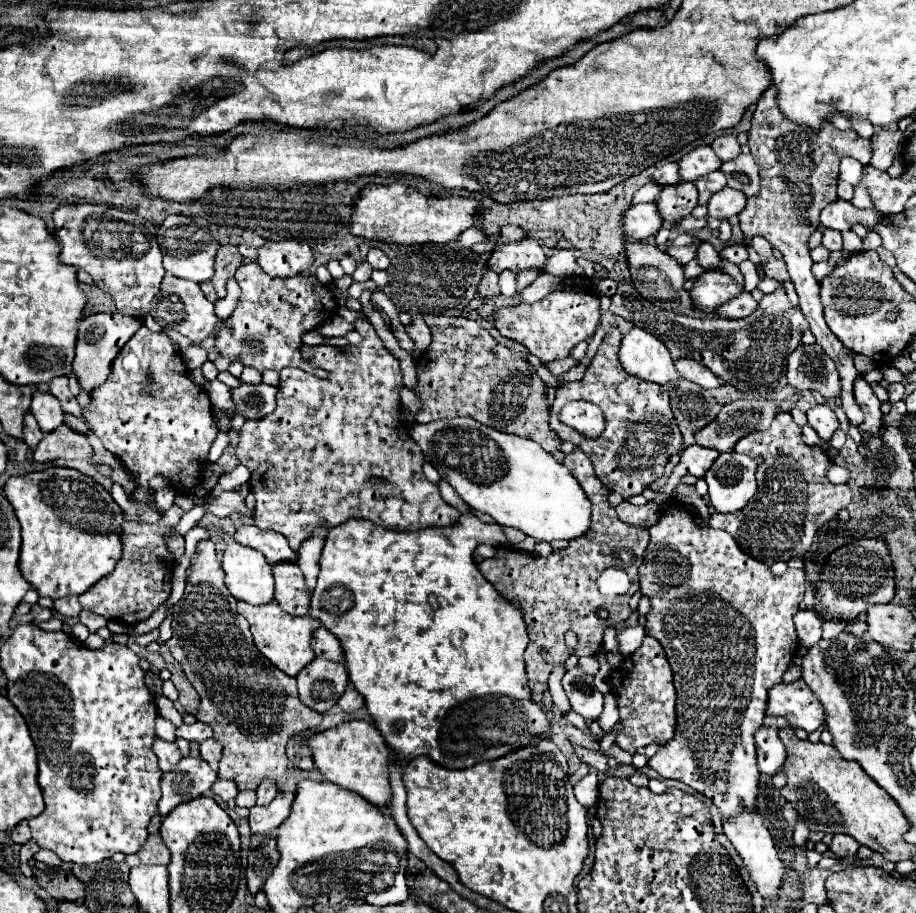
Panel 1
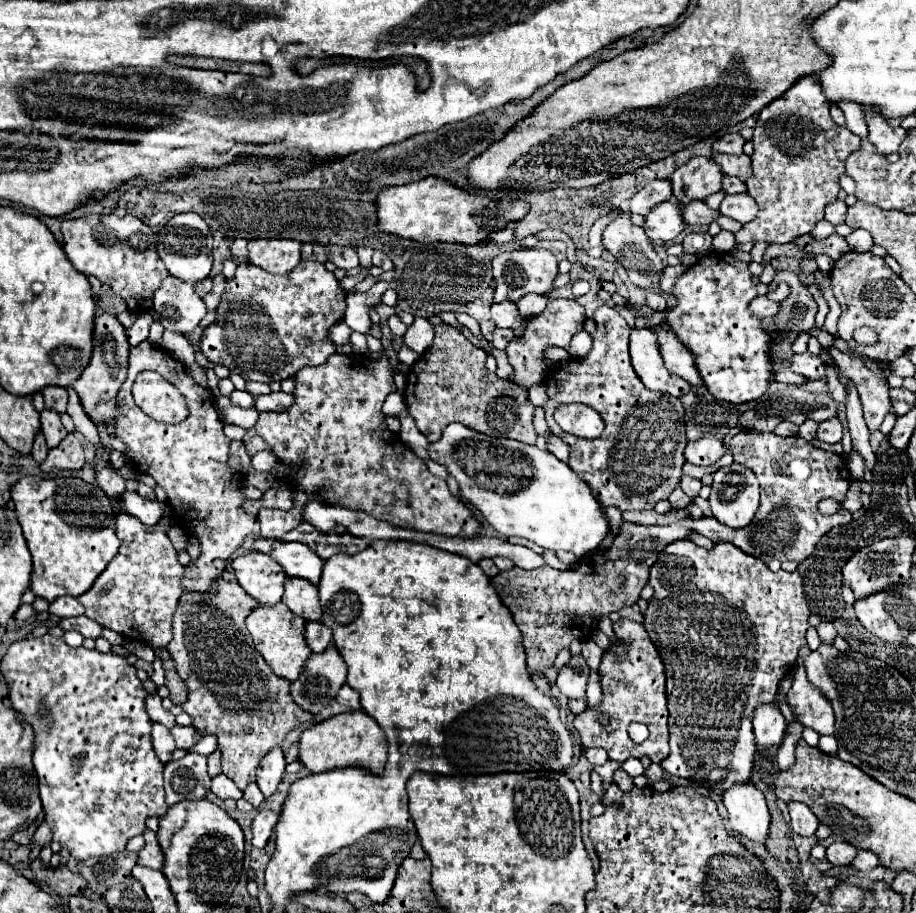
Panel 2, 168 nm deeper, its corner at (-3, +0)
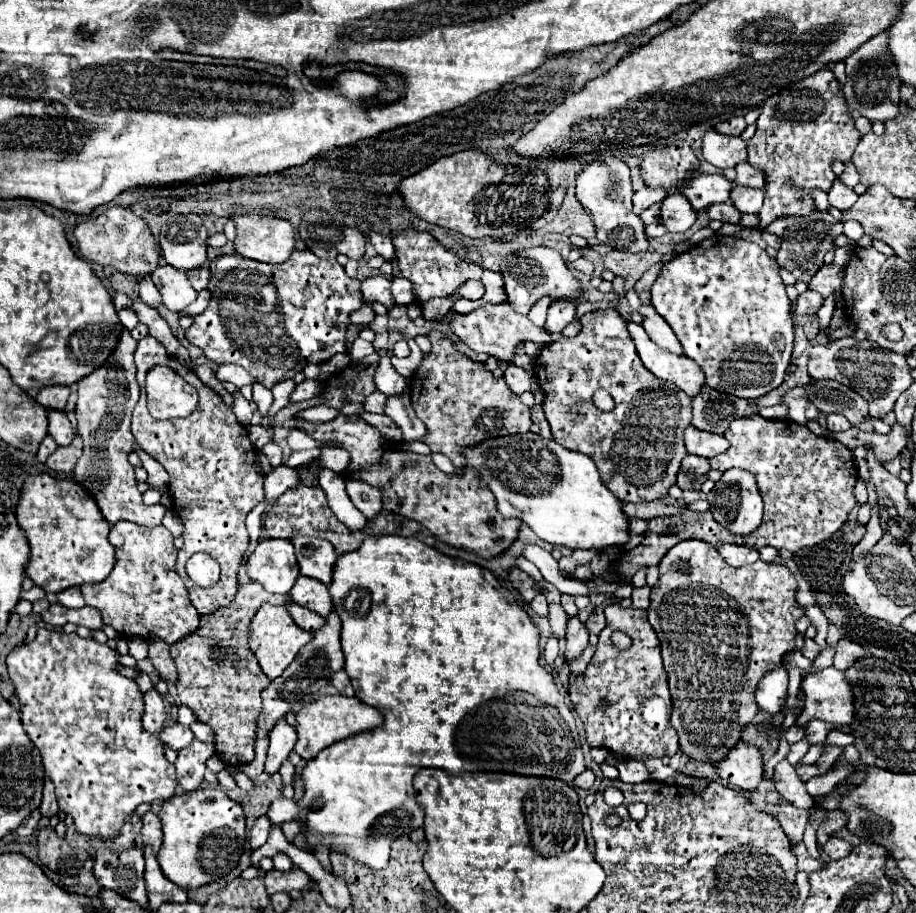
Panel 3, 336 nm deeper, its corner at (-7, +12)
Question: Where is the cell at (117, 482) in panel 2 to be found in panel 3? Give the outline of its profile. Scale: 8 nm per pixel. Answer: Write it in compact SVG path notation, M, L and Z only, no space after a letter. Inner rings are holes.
M125 330L109 360L79 382L79 398L75 408L77 434L83 440L83 456L73 468L73 480L91 492L99 504L99 512L103 512L103 518L111 526L115 526L119 520L129 520L141 526L159 526L165 514L165 508L149 508L143 504L135 482L135 470L127 460L127 456L137 450L137 442L129 428L131 412L139 400L139 384L135 378L137 368L133 362L135 344L137 342Z

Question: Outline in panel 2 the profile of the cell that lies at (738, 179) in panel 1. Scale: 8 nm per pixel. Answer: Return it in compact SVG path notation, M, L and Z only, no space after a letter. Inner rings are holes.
M717 154L713 156L717 164L721 164L721 172L729 176L737 176L739 180L747 182L751 178L751 158L741 154L741 156L729 156L729 154Z

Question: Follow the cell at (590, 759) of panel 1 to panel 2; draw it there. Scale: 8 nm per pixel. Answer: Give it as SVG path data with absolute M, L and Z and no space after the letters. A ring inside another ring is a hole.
M617 768L617 770L615 770L613 780L615 780L615 784L617 784L623 792L627 792L627 790L631 790L631 788L633 788L633 778L631 778L625 770L621 770L621 768Z

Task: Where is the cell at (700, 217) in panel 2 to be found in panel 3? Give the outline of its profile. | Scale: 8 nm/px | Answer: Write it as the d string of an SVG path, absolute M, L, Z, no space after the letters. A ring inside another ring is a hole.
M715 204L707 210L707 216L711 220L719 220L719 222L727 222L727 224L741 222L741 214L739 214L739 210L733 208L733 204Z

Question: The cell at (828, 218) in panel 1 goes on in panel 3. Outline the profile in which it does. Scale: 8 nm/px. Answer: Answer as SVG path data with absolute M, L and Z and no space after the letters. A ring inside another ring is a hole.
M839 178L833 180L833 186L831 186L831 190L827 194L829 194L829 204L835 206L841 212L849 210L855 204L855 200L857 200L855 190L849 188L849 186L845 186Z

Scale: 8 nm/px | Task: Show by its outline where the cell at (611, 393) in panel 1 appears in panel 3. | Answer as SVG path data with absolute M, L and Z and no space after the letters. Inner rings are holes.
M595 310L581 316L581 332L575 338L561 338L541 348L535 360L535 374L545 390L543 412L555 442L567 450L587 454L597 464L603 484L621 502L649 502L667 496L667 490L675 484L679 464L687 456L683 432L691 424L691 398L673 384L665 386L663 380L643 368L627 332L627 322L617 310ZM597 388L605 388L613 396L615 408L611 412L601 412L593 406L591 396Z

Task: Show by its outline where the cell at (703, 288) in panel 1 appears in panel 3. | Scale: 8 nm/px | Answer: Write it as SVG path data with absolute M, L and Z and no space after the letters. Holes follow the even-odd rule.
M715 234L691 250L673 256L663 264L651 288L651 304L675 330L675 336L683 346L683 354L699 364L705 374L705 384L717 392L755 400L783 382L793 352L789 298L779 276L777 260L769 258L769 254L755 242Z

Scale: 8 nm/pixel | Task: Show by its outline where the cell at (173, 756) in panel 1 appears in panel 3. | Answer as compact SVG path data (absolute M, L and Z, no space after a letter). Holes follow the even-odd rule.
M155 688L143 694L143 702L145 702L145 708L143 708L143 728L147 732L159 736L159 732L163 728L163 722L167 718L167 706L163 704L163 698L161 698L161 694Z

